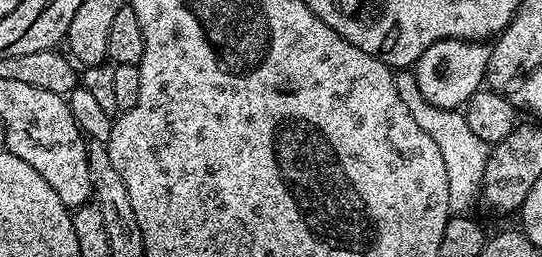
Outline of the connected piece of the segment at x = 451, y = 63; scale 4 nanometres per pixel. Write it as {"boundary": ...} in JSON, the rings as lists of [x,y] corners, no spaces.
{"boundary":[[[441,39],[419,57],[412,70],[420,92],[433,106],[453,111],[461,108],[485,84],[490,47],[473,39]]]}

